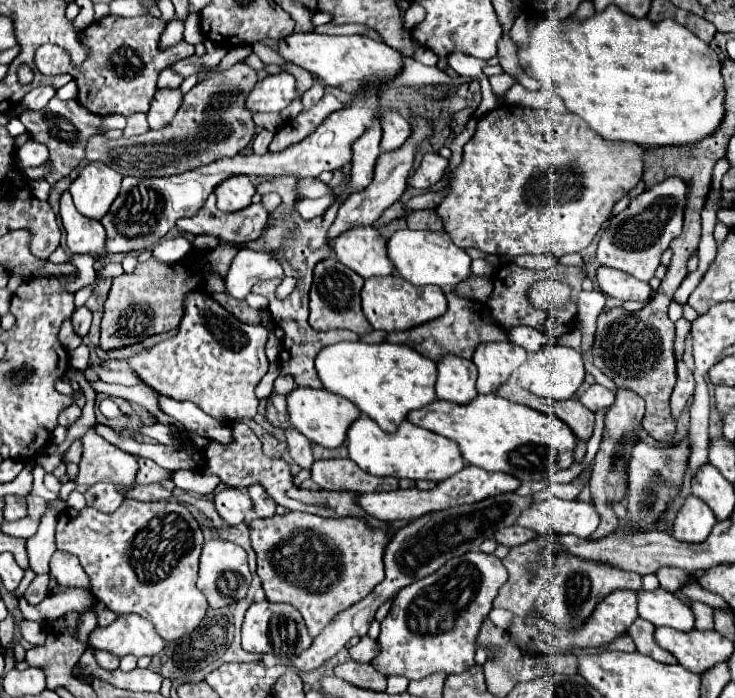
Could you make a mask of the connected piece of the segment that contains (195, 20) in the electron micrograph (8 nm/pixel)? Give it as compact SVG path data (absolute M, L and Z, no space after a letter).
M191 12L187 18L185 18L185 32L183 32L183 40L197 46L203 42L203 34L201 34L201 20L199 20L199 14Z

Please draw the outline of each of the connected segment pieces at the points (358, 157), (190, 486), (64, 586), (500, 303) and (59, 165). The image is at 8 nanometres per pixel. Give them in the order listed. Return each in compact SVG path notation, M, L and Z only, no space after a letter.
M375 118L373 126L353 144L353 170L351 170L351 180L343 190L343 194L363 190L371 182L375 160L381 154L379 140L381 140L381 126L379 120Z
M195 470L173 472L173 482L181 490L193 490L193 492L199 492L199 494L211 494L219 484L217 476L207 476L207 474L195 472Z
M55 552L51 558L51 582L55 590L69 590L69 588L85 588L89 590L89 576L79 566L79 560L73 554Z
M505 264L501 266L495 274L493 274L493 294L491 298L487 300L487 306L491 308L491 316L497 324L501 326L517 326L517 324L525 324L525 326L531 326L539 332L545 332L545 334L551 334L551 336L559 336L559 332L563 334L563 330L567 332L567 328L573 328L573 314L565 314L561 310L561 320L559 320L559 312L541 312L541 310L533 310L525 298L529 286L539 280L539 272L533 272L533 270L525 270L525 268L519 268L515 264Z
M57 96L51 98L49 104L45 108L41 108L41 112L25 110L19 116L19 120L23 122L23 126L27 128L27 132L31 134L33 140L37 140L49 148L49 158L53 162L53 170L45 178L49 184L55 184L59 178L67 176L85 158L87 138L93 136L97 132L97 128L101 126L101 118L93 116L87 108L77 104L77 100L63 102Z

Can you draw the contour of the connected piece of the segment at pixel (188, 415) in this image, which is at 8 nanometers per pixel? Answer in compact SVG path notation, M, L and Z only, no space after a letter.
M157 396L161 412L171 416L173 420L181 422L185 430L195 432L199 436L217 440L217 442L231 442L231 426L225 422L219 422L215 418L209 418L201 408L193 406L191 402L177 402L167 396Z

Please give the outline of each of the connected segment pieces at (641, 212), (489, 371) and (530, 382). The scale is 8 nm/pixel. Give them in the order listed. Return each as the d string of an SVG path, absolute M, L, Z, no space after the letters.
M667 178L633 198L631 204L621 214L613 216L609 226L605 228L597 248L599 264L623 270L637 280L651 280L657 266L661 264L661 254L683 230L685 204L687 188L685 182L677 178Z
M513 342L479 344L473 352L473 362L479 368L477 390L481 394L495 392L525 360L527 352Z
M559 344L543 346L539 352L531 354L529 360L517 370L517 380L521 382L523 388L551 400L569 400L577 392L583 378L585 378L585 368L583 368L581 352L559 346Z

